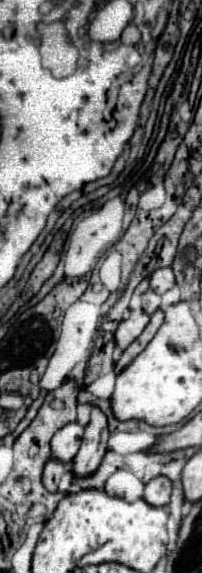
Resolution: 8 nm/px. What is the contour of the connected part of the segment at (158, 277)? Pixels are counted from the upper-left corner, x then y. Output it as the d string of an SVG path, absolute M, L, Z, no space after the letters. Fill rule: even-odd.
M157 268L149 280L151 280L151 290L157 294L165 294L169 288L175 286L175 276L171 268Z

